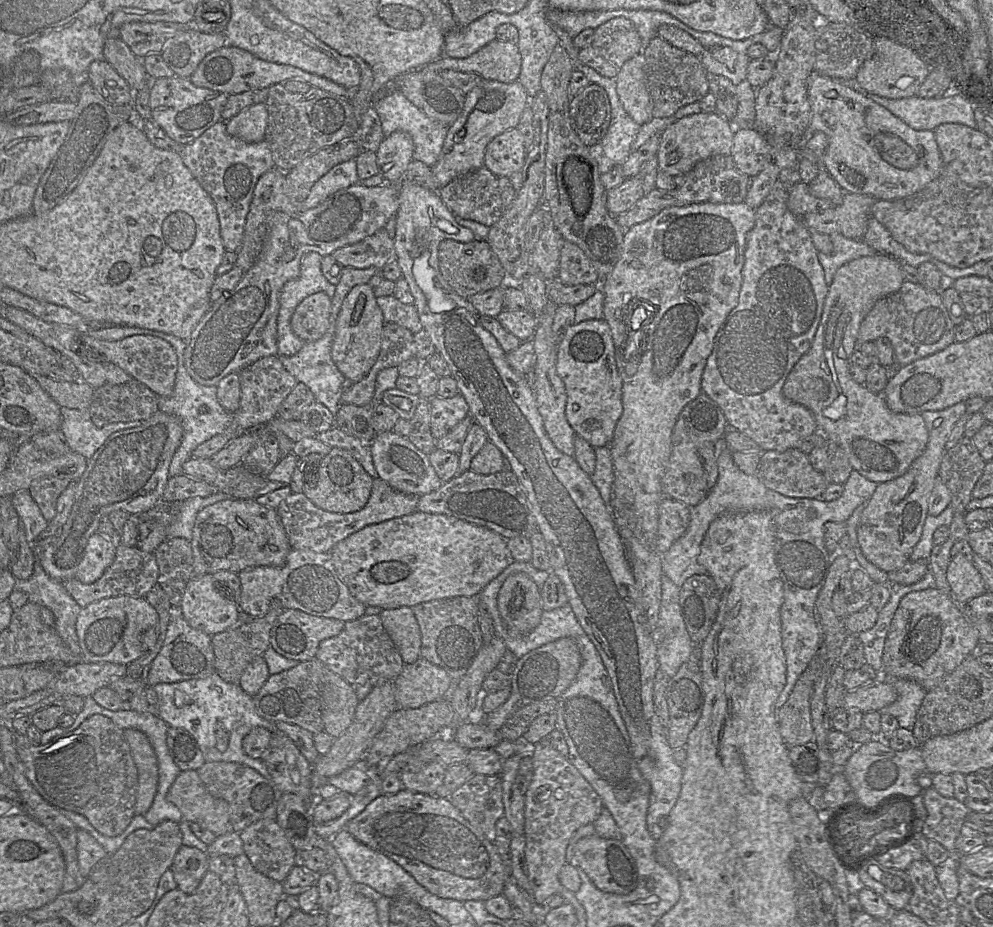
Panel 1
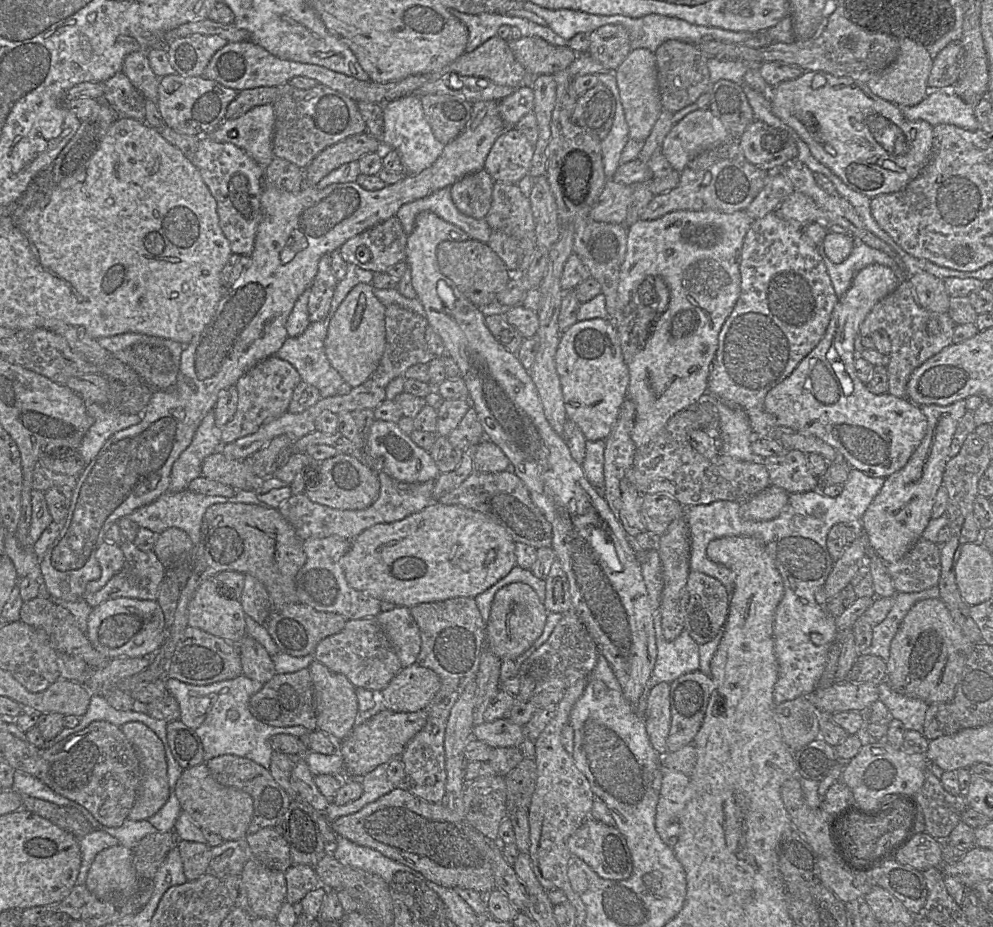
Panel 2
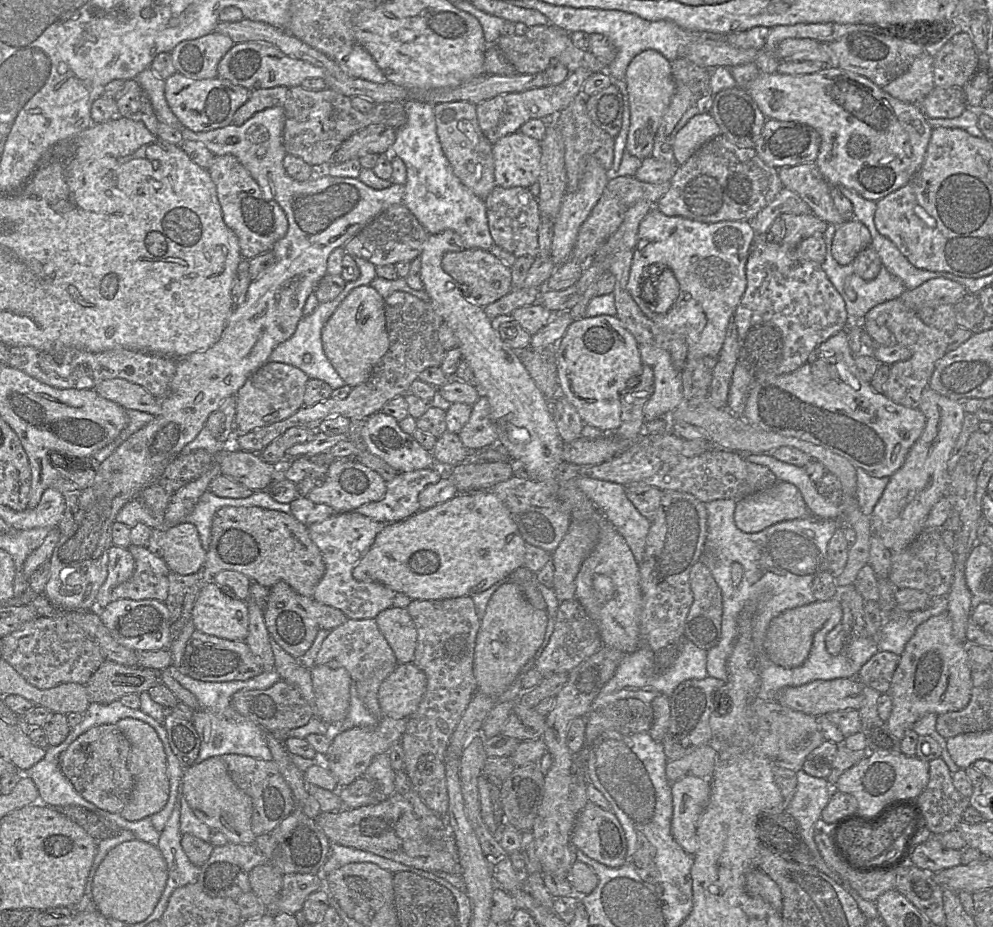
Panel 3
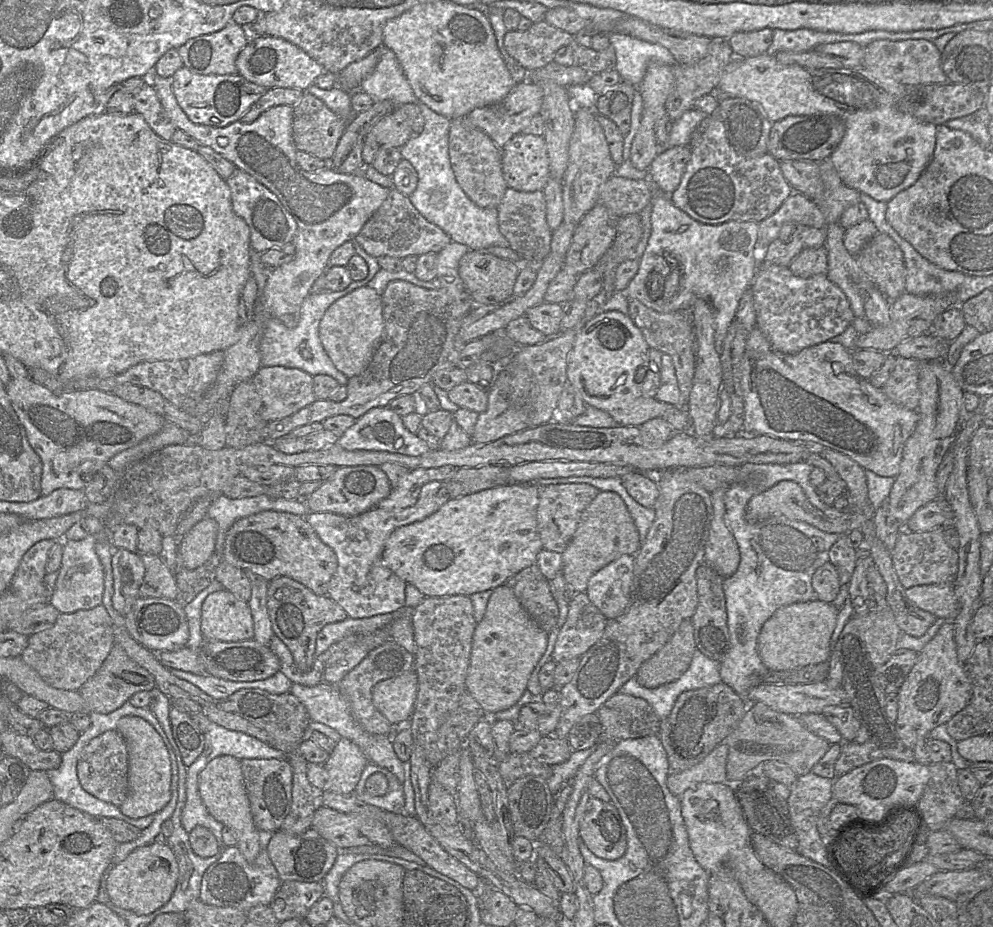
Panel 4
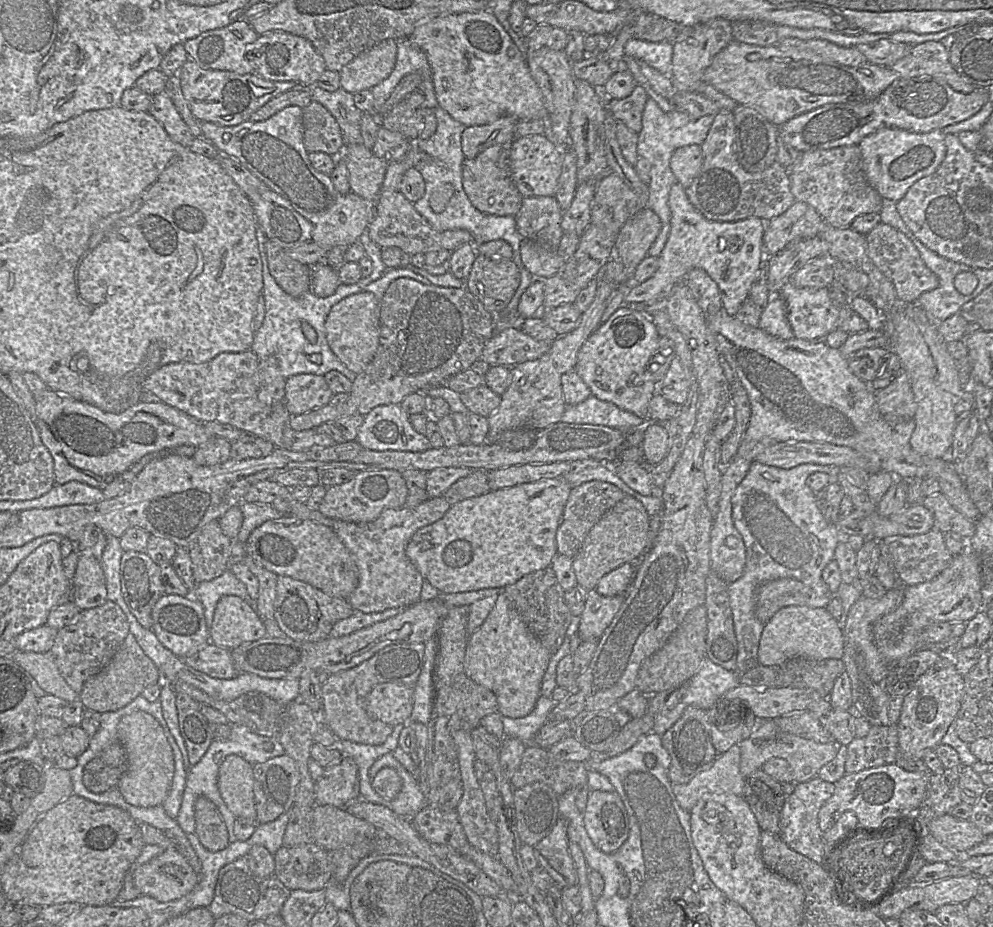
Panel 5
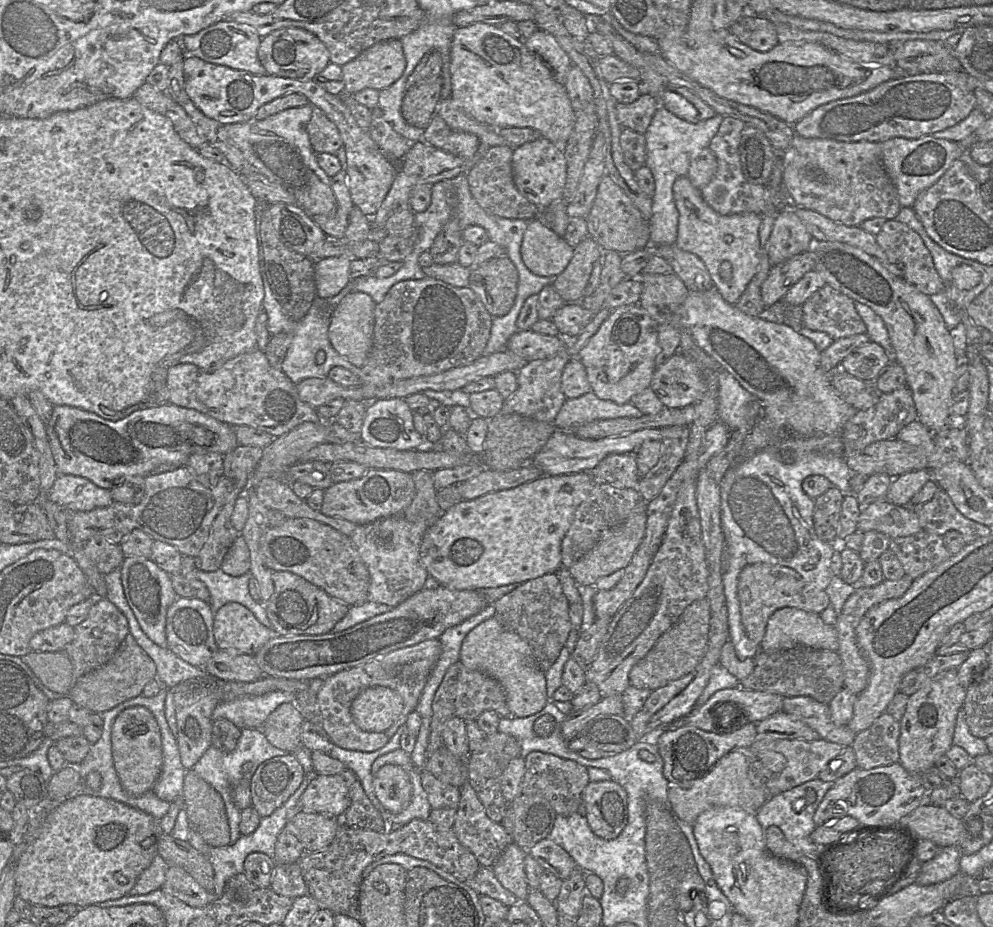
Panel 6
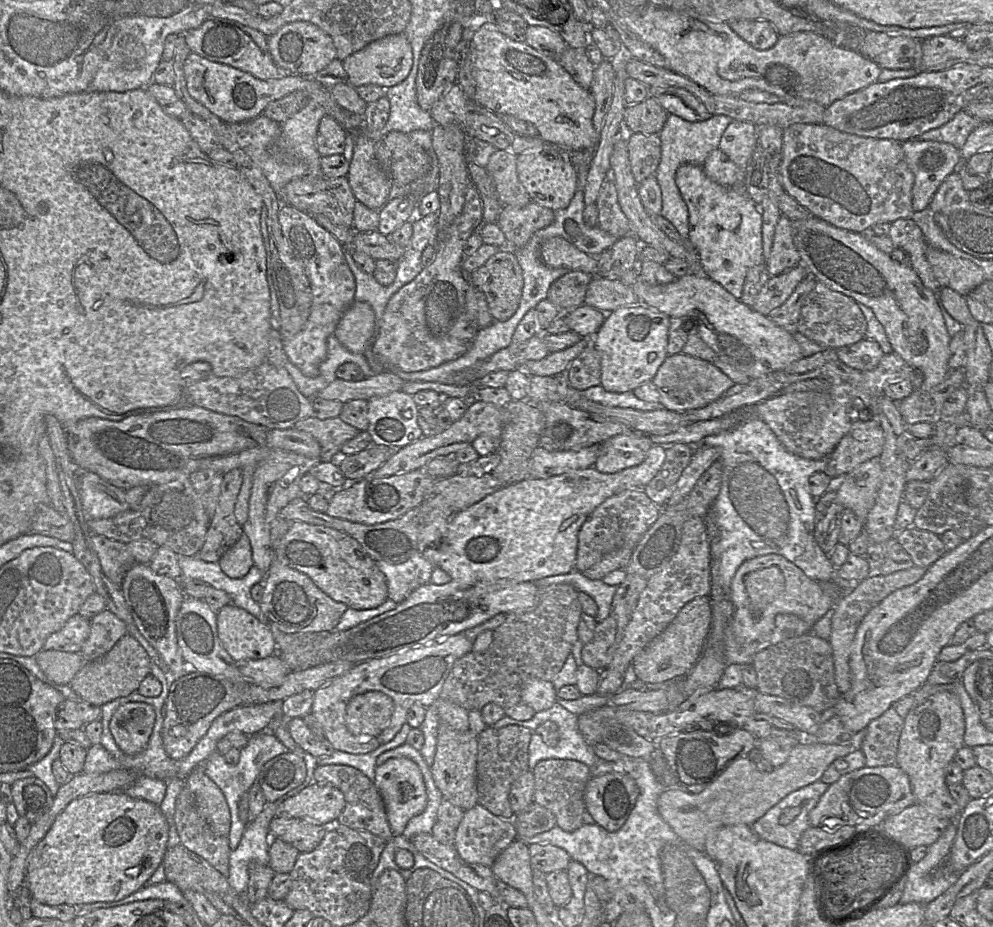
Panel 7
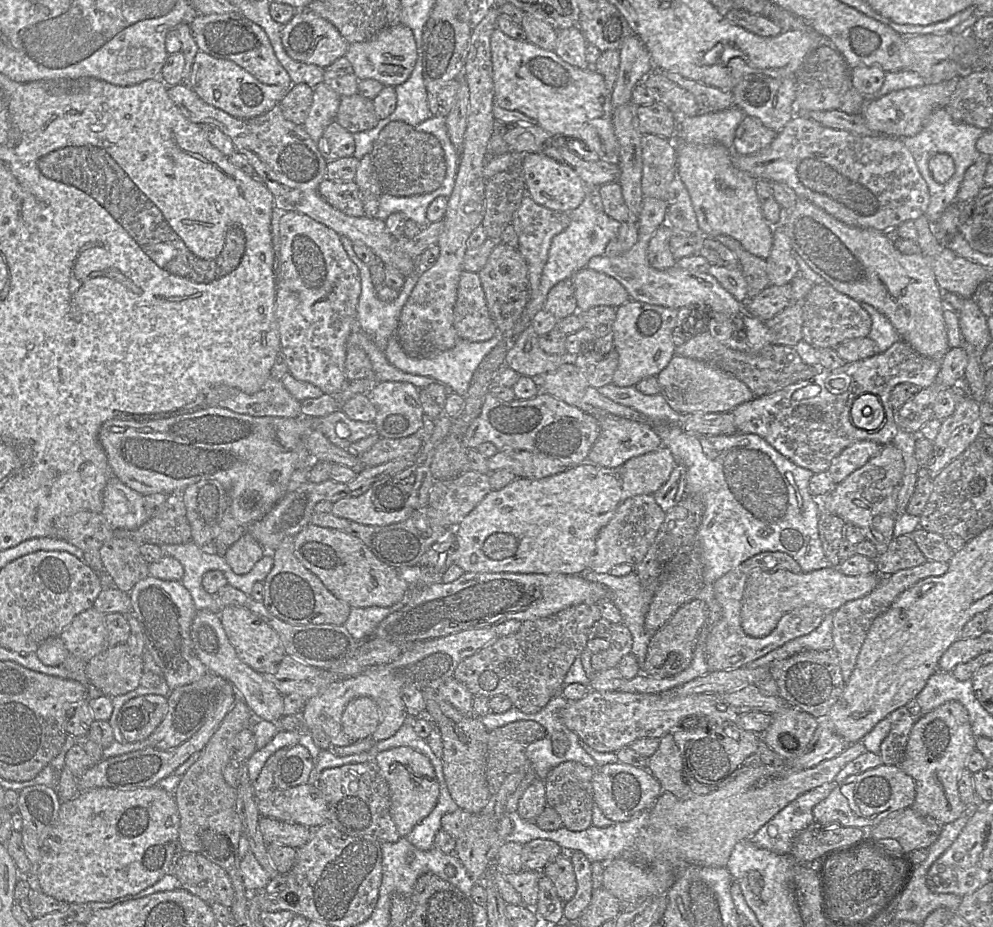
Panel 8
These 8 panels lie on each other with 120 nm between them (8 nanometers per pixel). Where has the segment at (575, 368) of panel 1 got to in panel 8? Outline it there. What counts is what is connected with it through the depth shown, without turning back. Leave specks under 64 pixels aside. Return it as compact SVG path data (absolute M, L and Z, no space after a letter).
M634 300L616 308L616 319L611 333L619 362L613 375L613 385L635 386L645 378L657 376L669 364L676 350L673 331L677 325L677 314L678 309Z

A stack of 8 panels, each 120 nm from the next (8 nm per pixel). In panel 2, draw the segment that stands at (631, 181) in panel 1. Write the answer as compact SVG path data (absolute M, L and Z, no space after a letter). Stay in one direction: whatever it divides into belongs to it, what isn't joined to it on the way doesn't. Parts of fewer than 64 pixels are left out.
M607 180L590 217L597 222L624 224L632 201L632 186Z

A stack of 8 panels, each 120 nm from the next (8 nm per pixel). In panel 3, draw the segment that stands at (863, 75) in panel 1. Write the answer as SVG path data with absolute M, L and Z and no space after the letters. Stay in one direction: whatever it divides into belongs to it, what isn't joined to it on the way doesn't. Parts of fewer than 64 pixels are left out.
M924 51L903 75L881 88L903 102L919 104L934 87L934 57Z

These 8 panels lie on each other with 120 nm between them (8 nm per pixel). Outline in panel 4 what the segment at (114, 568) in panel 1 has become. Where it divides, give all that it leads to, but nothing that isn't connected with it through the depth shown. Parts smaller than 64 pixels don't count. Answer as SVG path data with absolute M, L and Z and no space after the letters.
M141 555L145 576L140 586L142 598L166 598L175 600L178 589L173 571L157 555Z

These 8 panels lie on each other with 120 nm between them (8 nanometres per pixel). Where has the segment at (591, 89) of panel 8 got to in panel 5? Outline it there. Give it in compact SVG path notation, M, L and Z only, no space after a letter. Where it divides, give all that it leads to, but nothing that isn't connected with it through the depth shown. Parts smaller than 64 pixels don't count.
M488 10L427 21L418 26L407 39L427 57L439 106L466 127L489 124L505 116L519 121L541 119L547 123L548 112L543 95L530 73L524 55Z

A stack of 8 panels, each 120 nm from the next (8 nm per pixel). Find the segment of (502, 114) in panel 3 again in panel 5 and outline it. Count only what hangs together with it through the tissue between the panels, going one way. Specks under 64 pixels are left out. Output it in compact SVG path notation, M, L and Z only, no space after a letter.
M505 116L489 124L466 127L461 138L465 157L473 159L494 145L509 146L515 140L514 129L518 121Z

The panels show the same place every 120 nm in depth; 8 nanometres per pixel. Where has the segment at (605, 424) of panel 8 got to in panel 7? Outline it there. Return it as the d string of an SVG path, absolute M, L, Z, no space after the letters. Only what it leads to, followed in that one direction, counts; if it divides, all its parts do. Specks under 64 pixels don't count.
M630 430L600 444L593 467L599 472L611 474L637 466L652 446L649 435Z

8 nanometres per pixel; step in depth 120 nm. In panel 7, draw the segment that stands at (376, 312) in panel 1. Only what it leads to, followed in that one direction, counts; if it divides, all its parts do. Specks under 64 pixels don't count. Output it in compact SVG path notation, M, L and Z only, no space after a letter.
M354 301L341 317L333 335L350 352L363 354L372 345L376 317L366 302Z

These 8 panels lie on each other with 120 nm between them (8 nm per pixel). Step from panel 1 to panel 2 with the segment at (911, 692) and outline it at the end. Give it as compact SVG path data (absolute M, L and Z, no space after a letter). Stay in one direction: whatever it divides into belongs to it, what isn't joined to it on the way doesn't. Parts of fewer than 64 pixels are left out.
M885 680L877 685L879 700L889 711L890 718L901 721L906 730L922 733L928 704L895 692Z

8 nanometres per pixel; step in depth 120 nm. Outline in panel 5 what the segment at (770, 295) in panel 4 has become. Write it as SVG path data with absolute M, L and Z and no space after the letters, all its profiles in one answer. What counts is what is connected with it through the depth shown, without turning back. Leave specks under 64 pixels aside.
M790 281L778 292L787 305L794 338L816 341L836 329L839 317L829 288L796 288Z

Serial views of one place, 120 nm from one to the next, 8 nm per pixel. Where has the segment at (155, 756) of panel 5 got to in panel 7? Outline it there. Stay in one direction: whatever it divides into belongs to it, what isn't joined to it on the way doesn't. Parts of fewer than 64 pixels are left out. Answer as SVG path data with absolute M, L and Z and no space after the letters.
M129 702L114 712L109 722L109 730L125 755L136 755L146 748L155 719L155 710L151 705Z

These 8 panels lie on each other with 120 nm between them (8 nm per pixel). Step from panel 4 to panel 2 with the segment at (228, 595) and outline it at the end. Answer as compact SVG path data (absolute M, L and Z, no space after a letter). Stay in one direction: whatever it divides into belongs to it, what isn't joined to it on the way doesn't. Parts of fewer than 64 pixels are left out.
M214 578L204 581L198 587L188 606L188 626L199 628L236 645L247 635L245 616L239 599L225 598L217 592Z

